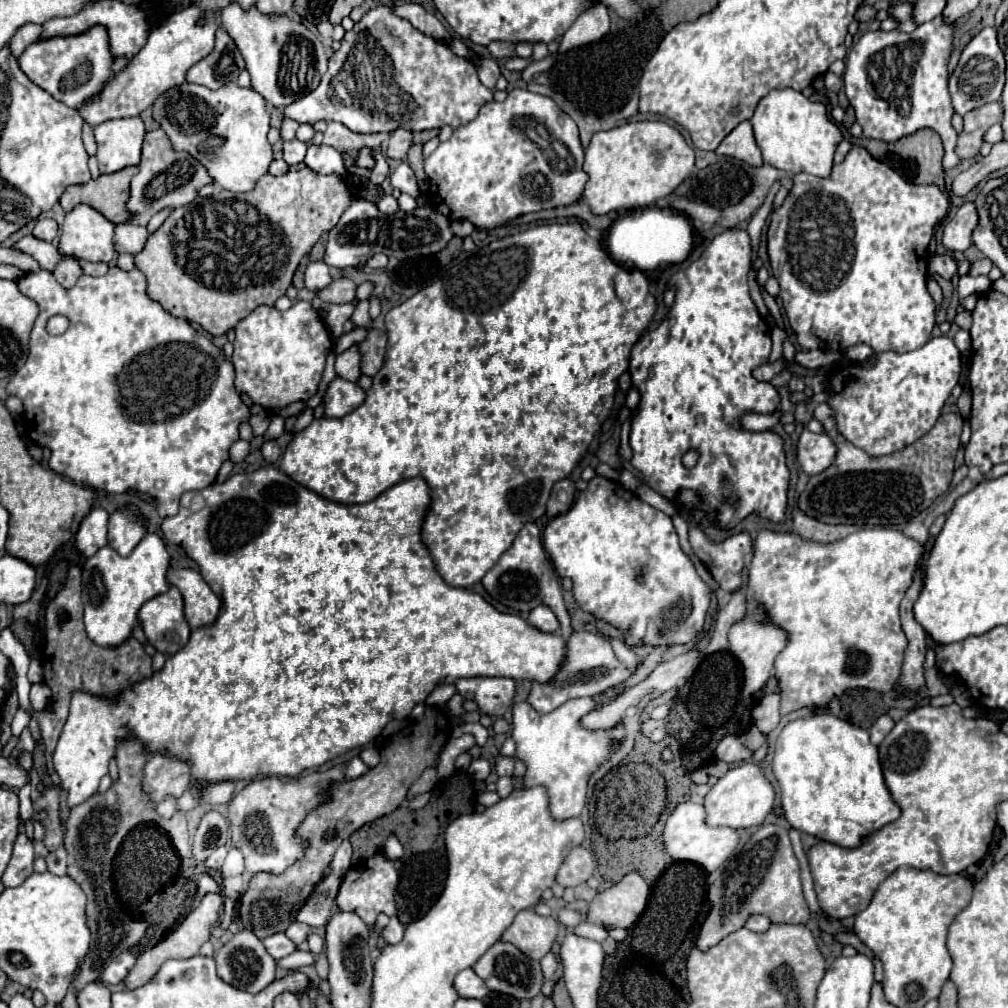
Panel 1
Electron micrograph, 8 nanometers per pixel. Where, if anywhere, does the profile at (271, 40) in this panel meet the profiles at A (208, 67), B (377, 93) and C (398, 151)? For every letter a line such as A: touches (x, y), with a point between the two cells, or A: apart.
A: touches (234, 43)
B: touches (313, 89)
C: apart

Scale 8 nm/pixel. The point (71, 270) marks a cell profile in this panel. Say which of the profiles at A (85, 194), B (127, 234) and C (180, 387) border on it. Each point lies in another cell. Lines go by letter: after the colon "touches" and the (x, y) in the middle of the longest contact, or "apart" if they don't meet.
A: apart
B: apart
C: touches (63, 285)

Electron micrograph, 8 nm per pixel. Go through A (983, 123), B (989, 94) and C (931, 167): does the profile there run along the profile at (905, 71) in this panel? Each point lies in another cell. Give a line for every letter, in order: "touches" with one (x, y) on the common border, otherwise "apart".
A: touches (956, 152)
B: touches (951, 101)
C: touches (913, 133)

